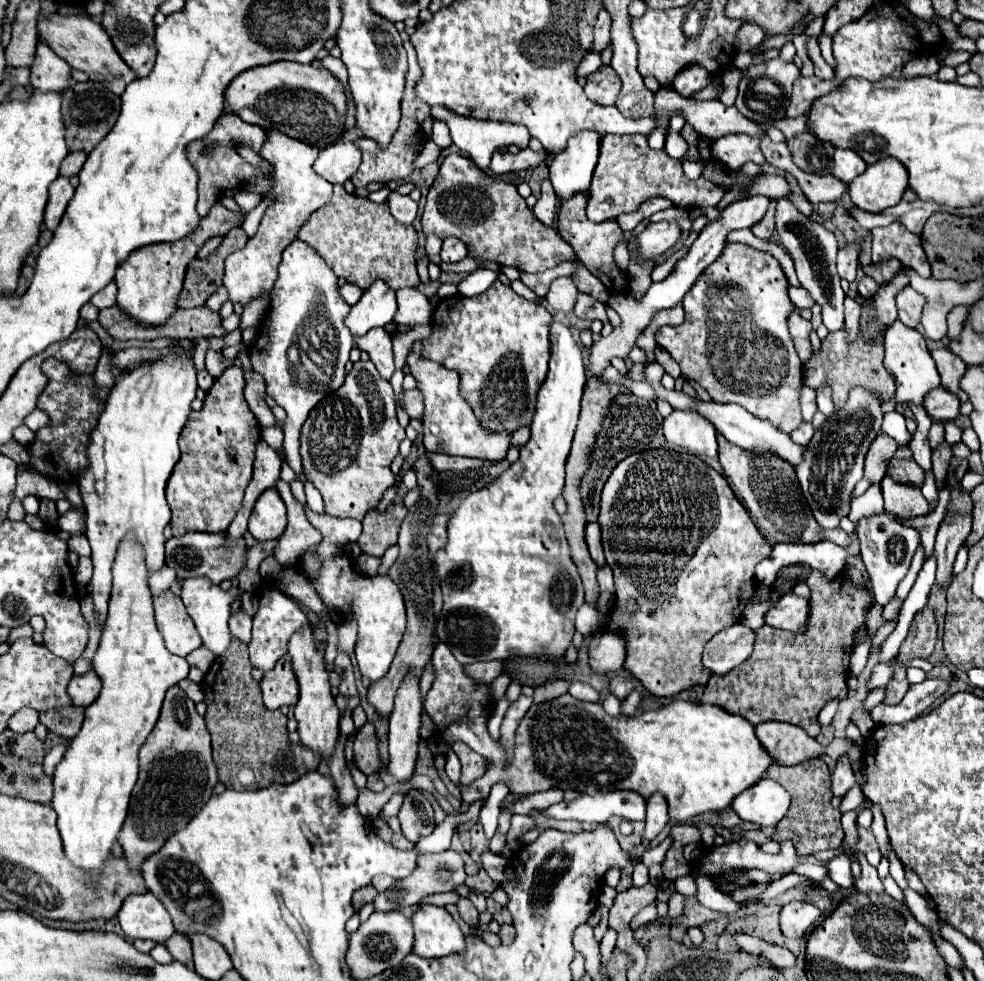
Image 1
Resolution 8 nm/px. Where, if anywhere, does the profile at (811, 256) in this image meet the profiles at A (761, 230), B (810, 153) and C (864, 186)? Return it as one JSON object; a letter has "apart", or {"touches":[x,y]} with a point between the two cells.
{"A":{"touches":[774,215]},"B":"apart","C":"apart"}

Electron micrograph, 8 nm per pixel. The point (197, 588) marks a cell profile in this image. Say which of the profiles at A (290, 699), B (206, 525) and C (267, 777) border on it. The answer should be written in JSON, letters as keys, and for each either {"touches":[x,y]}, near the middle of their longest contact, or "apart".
{"A":"apart","B":"apart","C":{"touches":[227,650]}}

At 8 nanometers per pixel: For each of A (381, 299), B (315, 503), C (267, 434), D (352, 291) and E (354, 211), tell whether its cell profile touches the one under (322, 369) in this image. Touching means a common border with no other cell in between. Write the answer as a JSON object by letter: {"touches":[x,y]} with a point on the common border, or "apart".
{"A":{"touches":[346,327]},"B":{"touches":[304,493]},"C":{"touches":[283,440]},"D":{"touches":[343,297]},"E":{"touches":[319,255]}}

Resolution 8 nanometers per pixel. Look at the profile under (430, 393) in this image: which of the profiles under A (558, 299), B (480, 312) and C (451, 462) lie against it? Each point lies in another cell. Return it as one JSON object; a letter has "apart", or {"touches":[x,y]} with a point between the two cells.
{"A":"apart","B":{"touches":[464,397]},"C":{"touches":[457,456]}}

